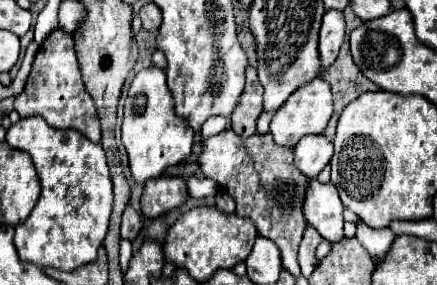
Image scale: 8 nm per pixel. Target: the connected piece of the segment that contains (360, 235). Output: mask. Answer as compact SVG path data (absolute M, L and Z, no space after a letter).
M359 223L355 237L369 251L369 255L383 257L387 249L391 249L391 241L395 241L397 235L391 229L373 229L365 223Z

